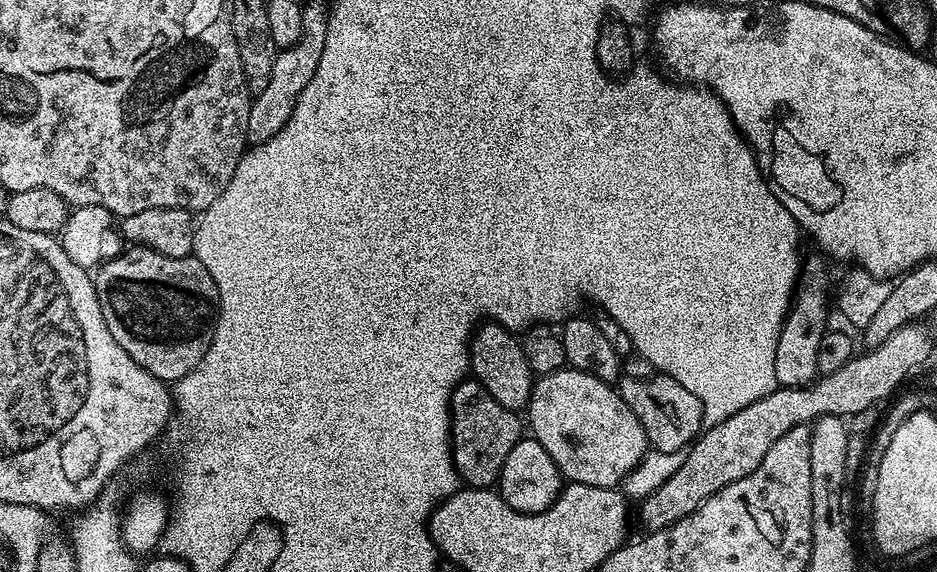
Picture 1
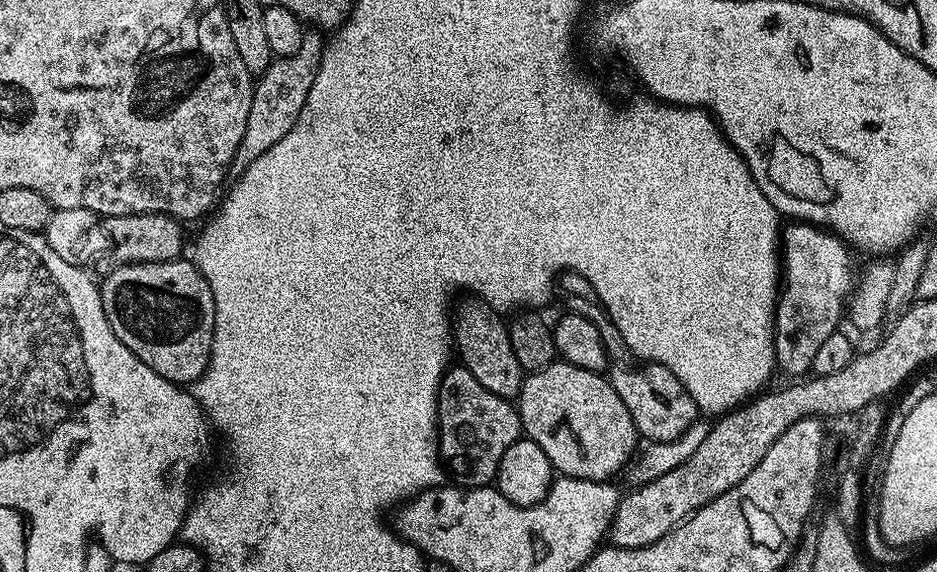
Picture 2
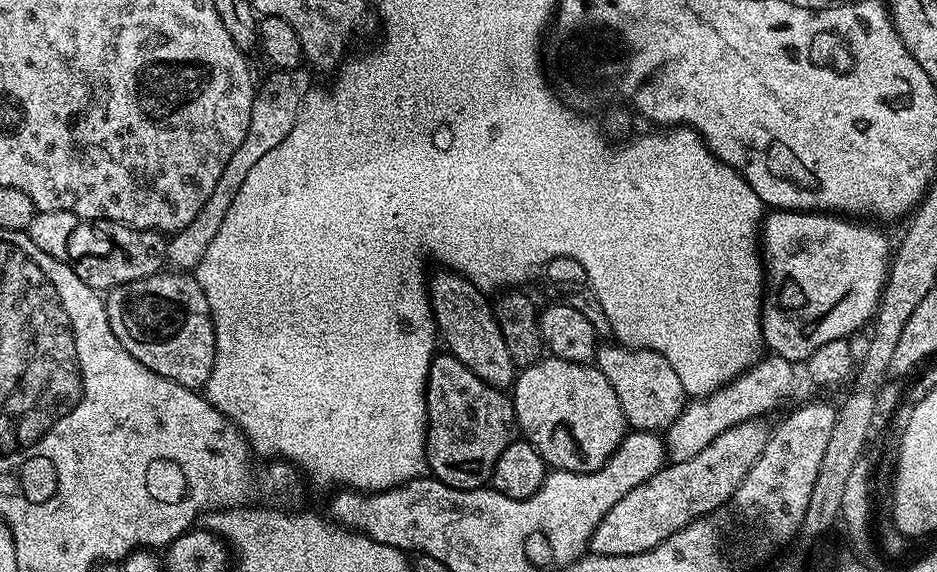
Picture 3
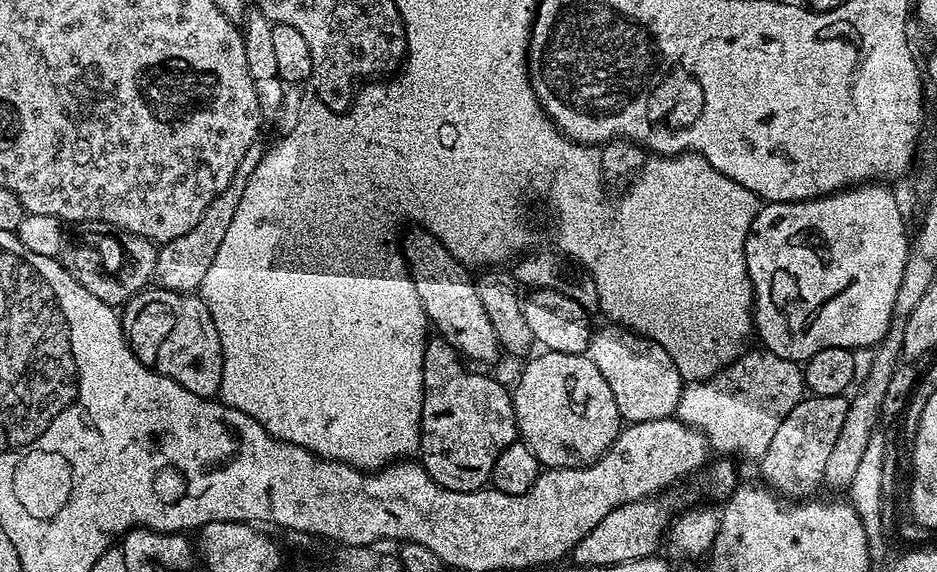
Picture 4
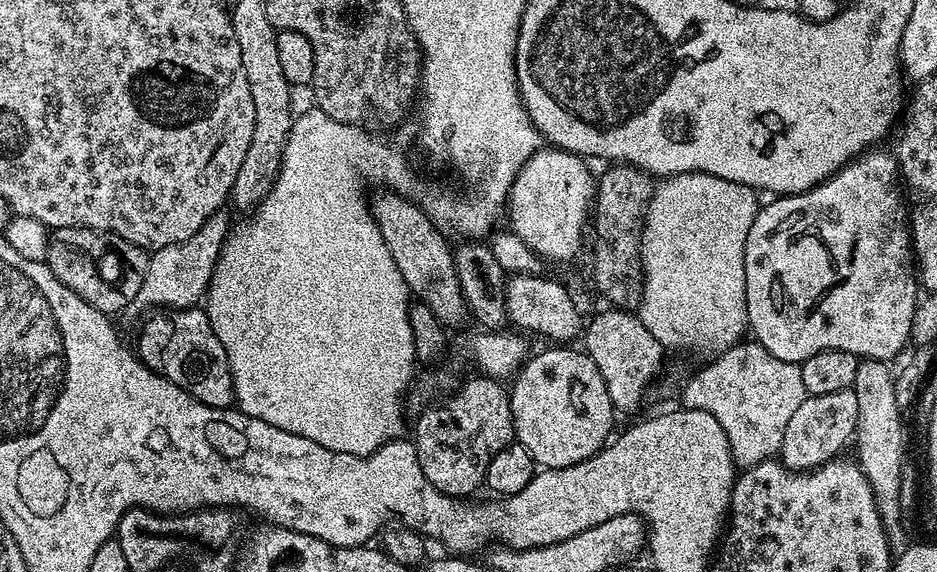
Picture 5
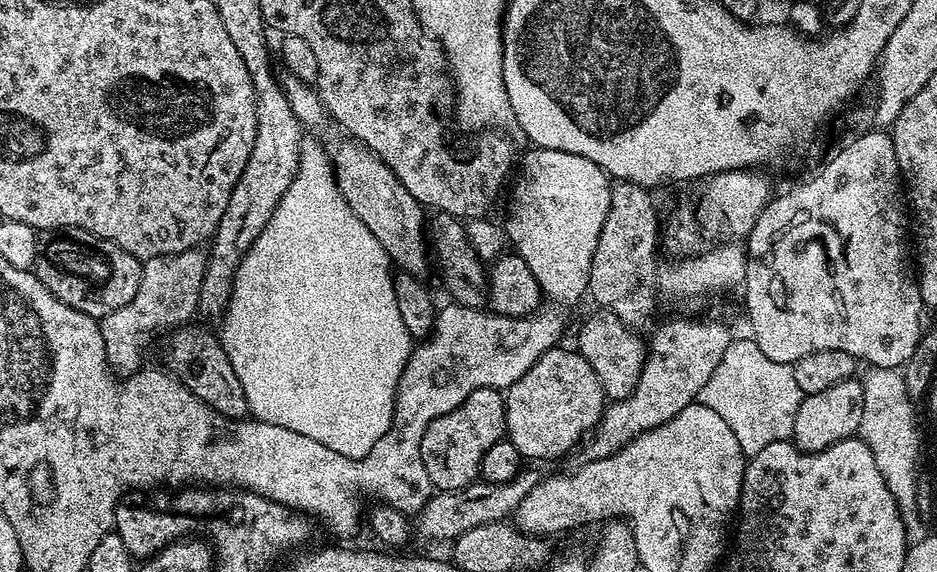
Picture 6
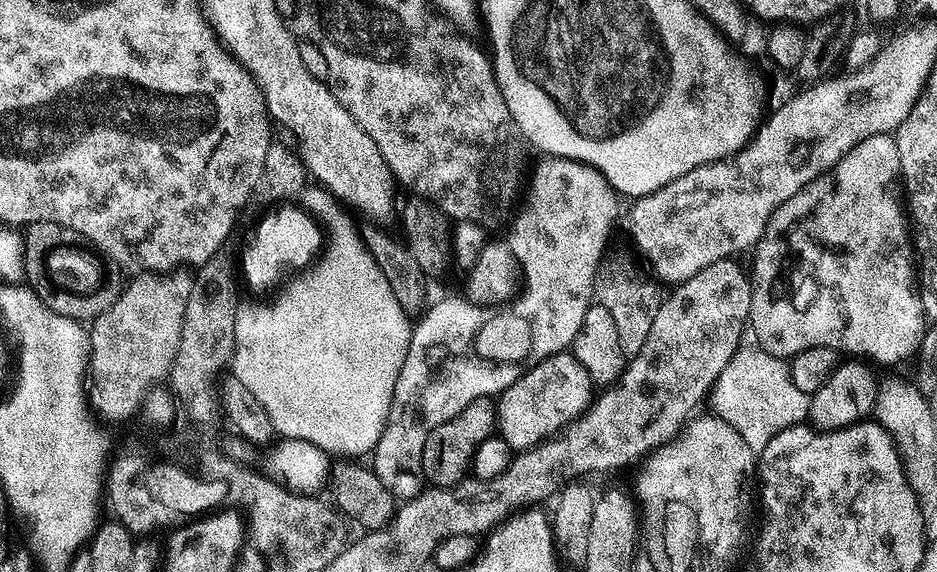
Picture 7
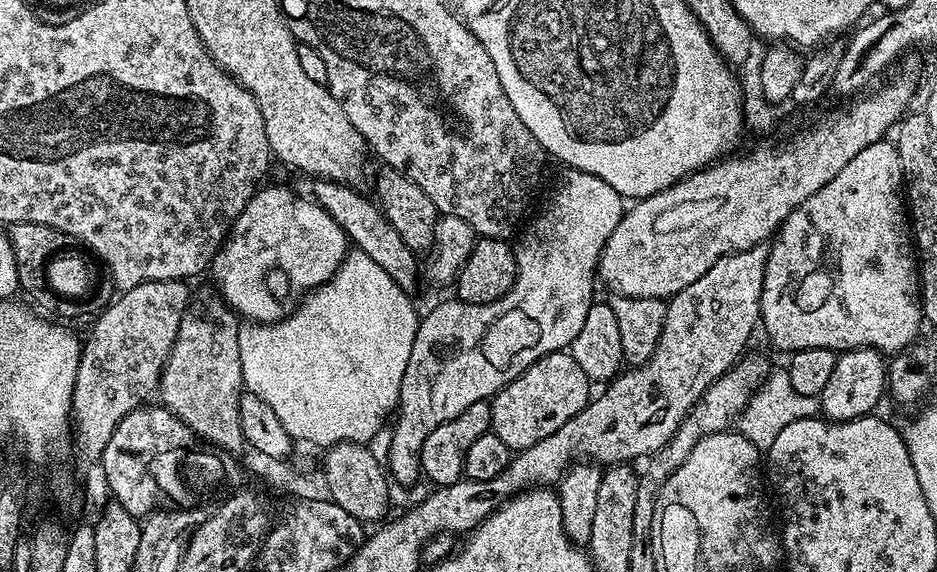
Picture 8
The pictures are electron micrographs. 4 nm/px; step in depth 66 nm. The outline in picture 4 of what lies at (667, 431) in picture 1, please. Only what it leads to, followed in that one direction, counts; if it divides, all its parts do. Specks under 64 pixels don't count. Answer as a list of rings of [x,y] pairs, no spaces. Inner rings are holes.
[[[608,322],[605,325],[605,328],[597,327],[593,331],[586,354],[610,385],[621,421],[637,424],[675,417],[686,382],[680,376],[678,366],[674,366],[674,358],[670,358],[658,342],[639,336],[619,324]]]

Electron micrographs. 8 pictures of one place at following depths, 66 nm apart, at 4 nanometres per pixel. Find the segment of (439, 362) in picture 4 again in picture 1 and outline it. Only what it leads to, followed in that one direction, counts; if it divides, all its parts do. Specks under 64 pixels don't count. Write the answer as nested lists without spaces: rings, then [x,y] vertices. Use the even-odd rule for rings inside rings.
[[[474,378],[461,380],[453,390],[448,412],[452,415],[452,461],[456,473],[469,488],[491,489],[499,481],[506,454],[510,454],[522,438],[521,417],[494,402],[494,398],[490,398],[490,394]]]

